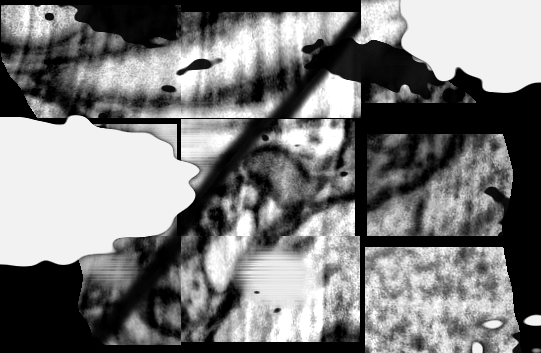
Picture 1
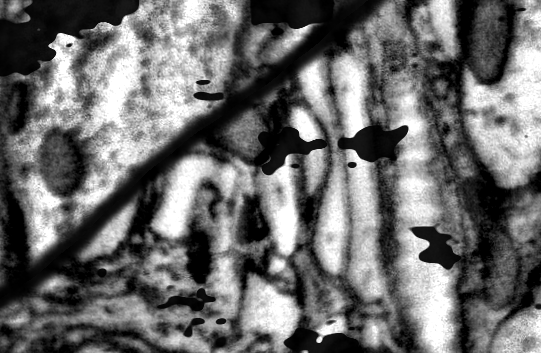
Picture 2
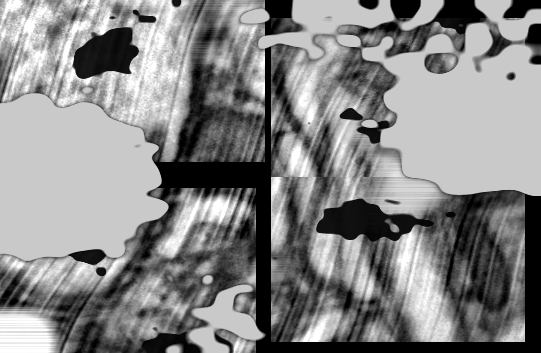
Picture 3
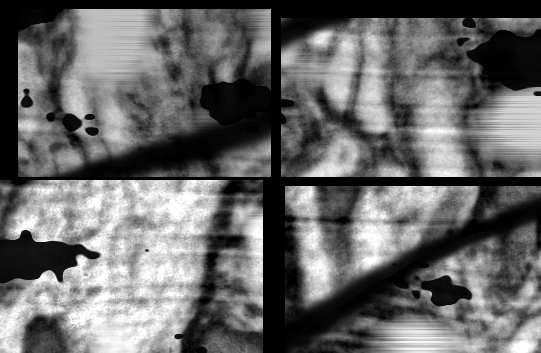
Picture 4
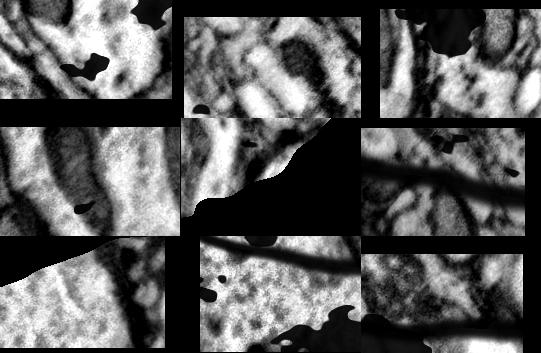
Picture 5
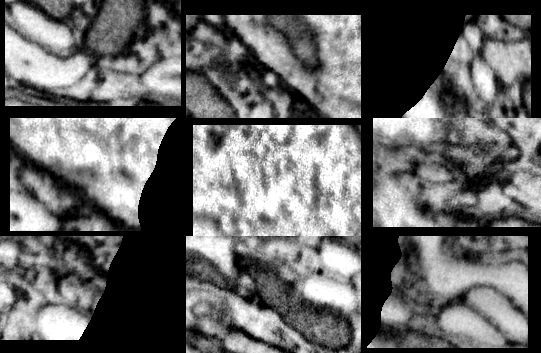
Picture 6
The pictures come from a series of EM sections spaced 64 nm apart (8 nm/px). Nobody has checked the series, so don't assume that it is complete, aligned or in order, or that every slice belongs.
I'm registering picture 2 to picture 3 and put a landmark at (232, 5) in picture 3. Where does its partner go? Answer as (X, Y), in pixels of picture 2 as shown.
(261, 34)

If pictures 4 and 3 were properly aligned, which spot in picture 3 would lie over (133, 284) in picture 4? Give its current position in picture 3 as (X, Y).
(118, 78)

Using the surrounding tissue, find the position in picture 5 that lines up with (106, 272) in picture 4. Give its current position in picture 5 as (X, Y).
(285, 271)

